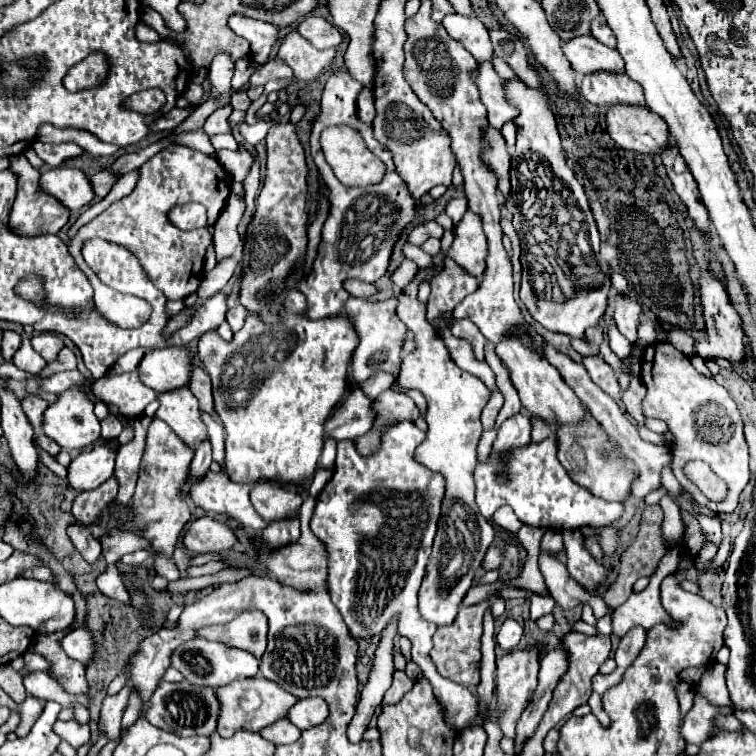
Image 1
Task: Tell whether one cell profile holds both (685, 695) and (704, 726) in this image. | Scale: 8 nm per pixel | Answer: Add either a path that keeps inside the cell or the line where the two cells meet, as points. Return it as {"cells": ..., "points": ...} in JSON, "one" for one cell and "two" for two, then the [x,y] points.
{"cells":"two","points":[[683,719],[684,716],[686,716],[686,714],[688,714],[688,712],[690,711],[690,708],[694,706],[695,691]]}

